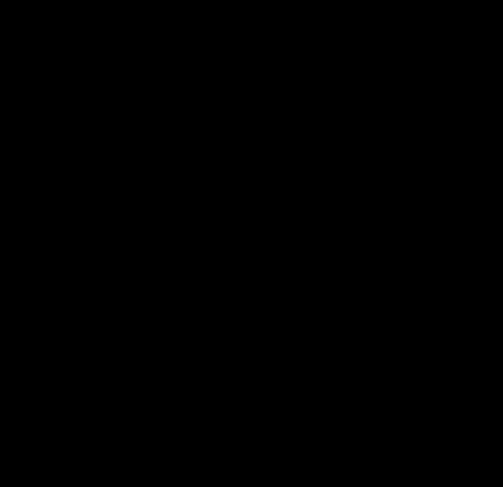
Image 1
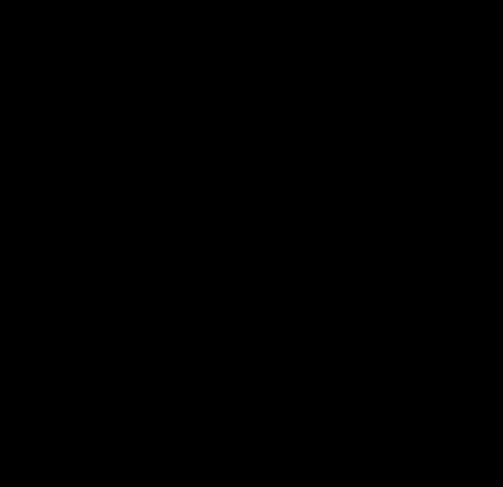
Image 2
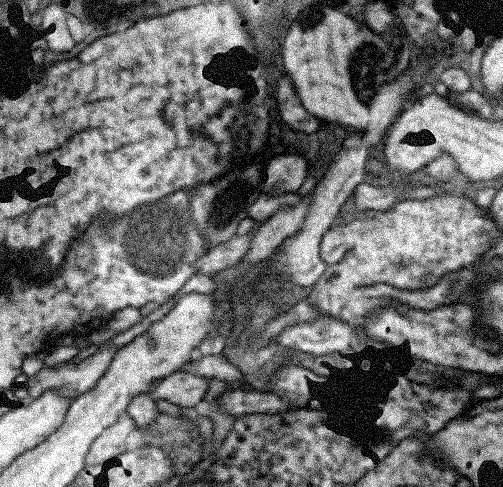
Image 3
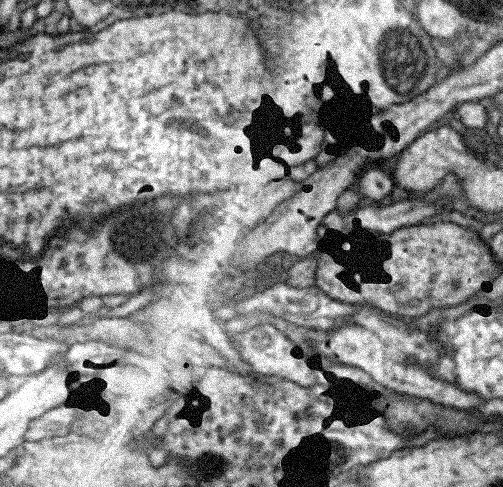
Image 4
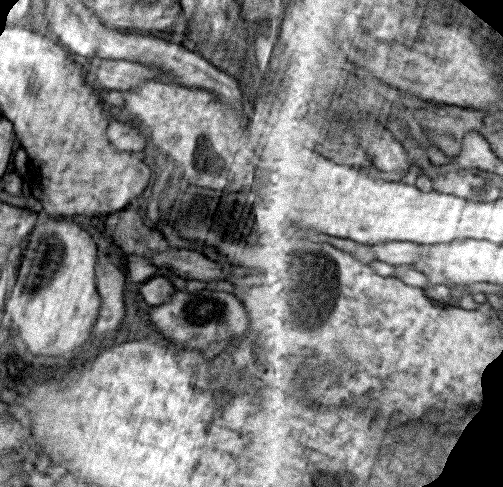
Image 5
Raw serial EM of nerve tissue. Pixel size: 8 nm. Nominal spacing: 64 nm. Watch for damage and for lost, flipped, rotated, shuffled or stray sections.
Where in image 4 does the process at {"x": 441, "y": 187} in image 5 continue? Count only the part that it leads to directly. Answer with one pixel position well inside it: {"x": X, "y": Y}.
{"x": 53, "y": 424}

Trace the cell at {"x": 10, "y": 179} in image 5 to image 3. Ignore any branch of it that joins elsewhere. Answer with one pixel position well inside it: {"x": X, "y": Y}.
{"x": 455, "y": 79}

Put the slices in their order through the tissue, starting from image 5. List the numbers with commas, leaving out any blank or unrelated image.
5, 3, 4

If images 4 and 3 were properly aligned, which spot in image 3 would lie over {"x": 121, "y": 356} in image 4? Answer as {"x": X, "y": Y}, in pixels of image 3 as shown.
{"x": 161, "y": 365}

